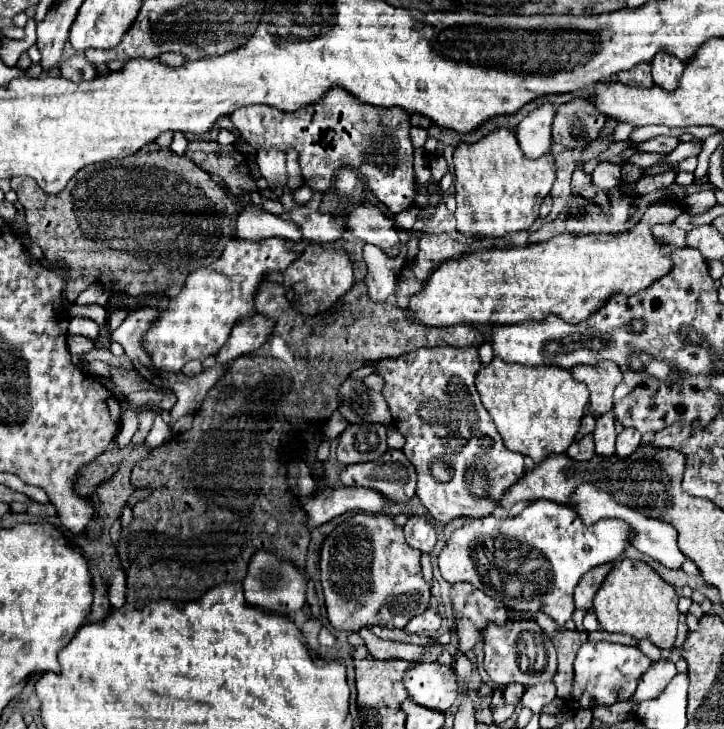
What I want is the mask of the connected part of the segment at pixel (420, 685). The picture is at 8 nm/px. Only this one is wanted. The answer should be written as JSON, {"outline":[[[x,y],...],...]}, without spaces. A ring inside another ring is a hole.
{"outline":[[[438,662],[412,664],[404,674],[404,686],[414,702],[440,712],[448,712],[458,698],[458,676]]]}

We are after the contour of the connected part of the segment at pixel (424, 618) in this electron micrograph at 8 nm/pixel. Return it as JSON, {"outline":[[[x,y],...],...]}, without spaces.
{"outline":[[[426,610],[424,614],[420,616],[414,616],[414,620],[410,620],[410,624],[406,624],[406,634],[420,634],[422,630],[424,632],[438,632],[442,624],[442,618],[434,612],[434,610]]]}

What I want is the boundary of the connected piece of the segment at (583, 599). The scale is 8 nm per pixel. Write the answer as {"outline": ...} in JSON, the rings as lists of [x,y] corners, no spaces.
{"outline":[[[602,564],[602,566],[586,572],[586,576],[582,576],[580,584],[576,586],[576,594],[574,594],[576,608],[588,608],[588,610],[592,608],[594,594],[600,588],[600,582],[604,580],[604,576],[610,572],[610,568],[612,568],[612,564]]]}

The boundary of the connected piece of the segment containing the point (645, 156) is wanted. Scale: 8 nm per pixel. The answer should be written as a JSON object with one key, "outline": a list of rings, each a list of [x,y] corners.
{"outline":[[[636,152],[628,158],[630,164],[636,164],[640,168],[648,168],[648,166],[654,166],[658,164],[658,160],[662,160],[662,154],[648,154],[648,152]]]}

